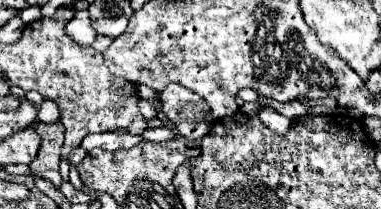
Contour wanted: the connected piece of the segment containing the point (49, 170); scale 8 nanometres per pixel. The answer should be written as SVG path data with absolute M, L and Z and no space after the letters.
M61 122L55 124L37 124L37 134L41 136L41 148L37 158L29 164L33 174L39 174L51 180L57 188L61 186L59 174L59 160L61 160L61 146L63 146L63 126Z

